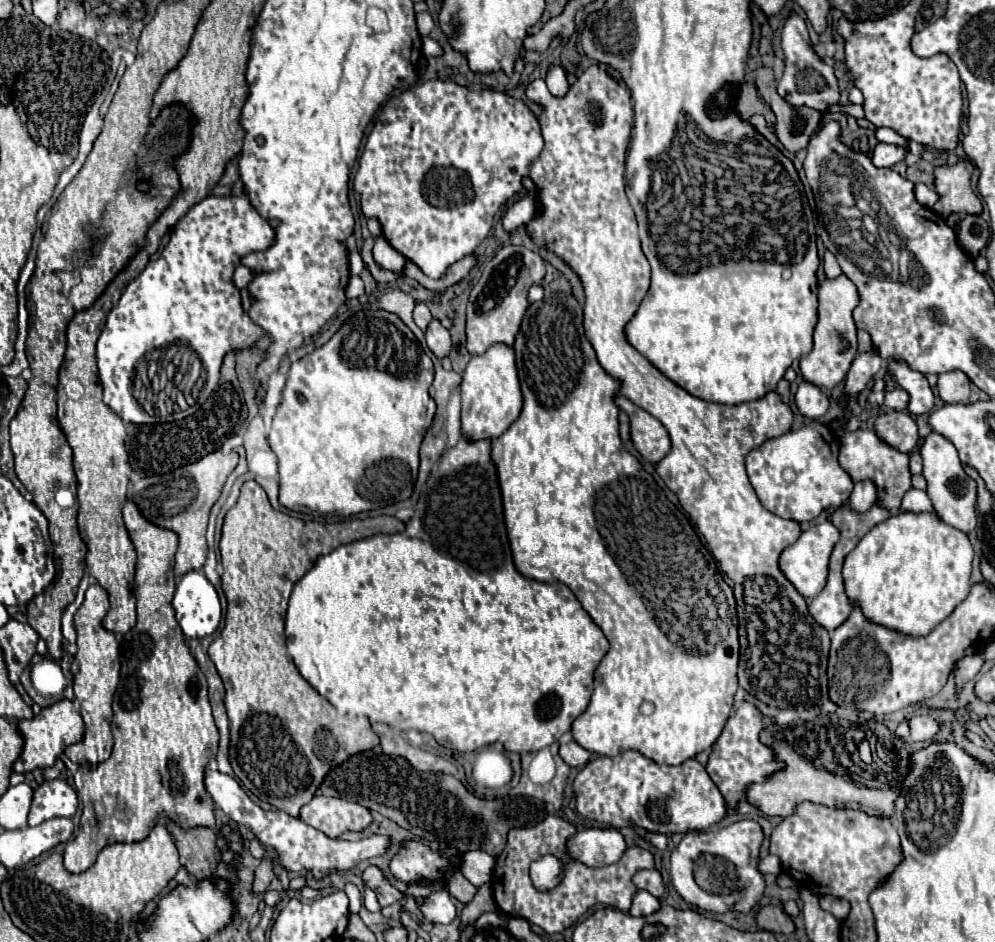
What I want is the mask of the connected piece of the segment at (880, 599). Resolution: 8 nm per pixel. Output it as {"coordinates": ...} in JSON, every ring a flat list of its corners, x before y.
{"coordinates":[[935,509,925,513,903,511,877,523,849,553,843,567,845,589,853,605,859,605,869,621,913,637,921,637,945,617,949,617,951,611,969,595,971,561,973,549,967,535,959,529,953,529,951,525,945,525,945,521,937,517]]}

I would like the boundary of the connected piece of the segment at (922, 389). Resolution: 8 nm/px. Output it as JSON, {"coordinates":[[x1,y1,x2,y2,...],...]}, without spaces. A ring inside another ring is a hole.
{"coordinates":[[889,361,887,363,891,377,911,395,911,401,907,405,911,415,927,415,933,411,933,391,925,379,923,373,911,371,907,365]]}

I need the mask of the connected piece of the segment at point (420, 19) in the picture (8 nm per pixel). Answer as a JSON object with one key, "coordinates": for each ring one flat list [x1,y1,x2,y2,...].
{"coordinates":[[429,12,416,14,416,24,421,37,427,37,433,29,433,19]]}

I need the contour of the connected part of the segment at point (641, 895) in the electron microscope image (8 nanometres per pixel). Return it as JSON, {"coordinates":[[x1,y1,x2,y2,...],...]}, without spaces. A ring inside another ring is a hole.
{"coordinates":[[637,891,635,897,633,897,633,905,631,905,629,913,631,913,633,917,641,917,641,915,651,915,651,913,655,913,659,907,661,907,661,903,659,903,657,897,653,897,653,895,647,893,647,891]]}

